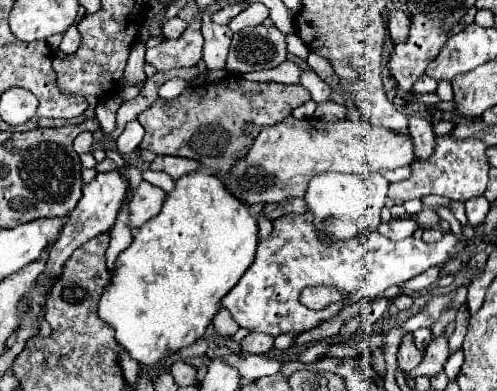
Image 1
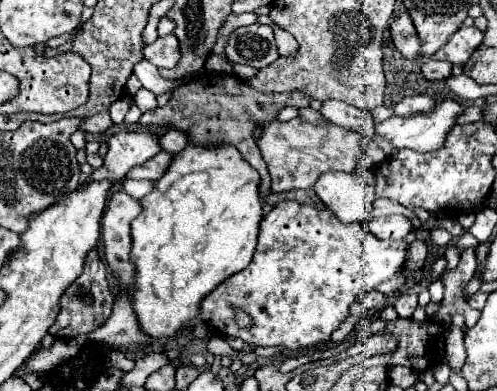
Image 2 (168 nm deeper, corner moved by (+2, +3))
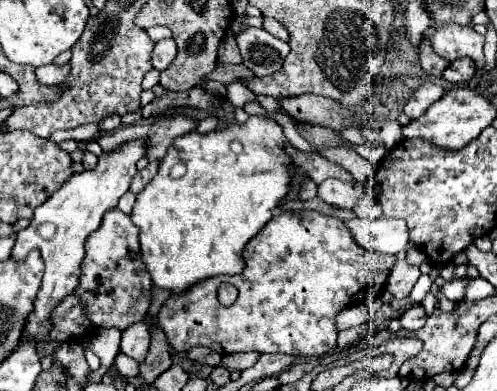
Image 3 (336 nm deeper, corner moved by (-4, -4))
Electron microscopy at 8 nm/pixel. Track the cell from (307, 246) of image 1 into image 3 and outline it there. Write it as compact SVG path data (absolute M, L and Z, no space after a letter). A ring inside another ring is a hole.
M284 211L272 217L266 227L254 235L244 247L246 267L238 275L210 277L198 281L184 293L170 295L160 309L160 327L166 333L168 345L186 353L192 347L208 347L216 353L288 353L298 357L320 357L336 347L336 315L350 305L350 299L360 287L374 281L376 275L386 277L396 263L392 255L380 255L356 247L342 221L316 211ZM222 281L238 289L238 299L230 307L222 307L216 299L216 289Z

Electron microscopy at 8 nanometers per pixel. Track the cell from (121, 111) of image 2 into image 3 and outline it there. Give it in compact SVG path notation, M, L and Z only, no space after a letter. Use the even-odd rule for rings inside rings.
M108 115L108 117L104 117L104 119L98 123L98 129L100 129L100 133L110 133L110 131L114 131L118 125L120 125L120 115Z

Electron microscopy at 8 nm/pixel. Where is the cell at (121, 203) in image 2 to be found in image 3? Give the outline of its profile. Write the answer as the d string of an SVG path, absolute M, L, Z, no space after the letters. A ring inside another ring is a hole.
M120 209L108 211L100 229L88 237L80 283L74 289L74 295L78 295L86 309L86 317L94 327L116 327L124 331L132 323L144 319L150 307L150 287L152 281L140 255L138 227Z

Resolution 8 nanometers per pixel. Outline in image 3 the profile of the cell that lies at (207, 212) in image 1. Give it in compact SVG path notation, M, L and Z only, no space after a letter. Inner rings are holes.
M250 117L246 123L234 123L234 125L228 125L224 129L214 129L210 133L190 131L190 133L174 139L174 143L168 147L166 157L158 165L158 173L146 185L146 189L138 193L138 199L136 199L136 205L134 205L134 211L132 211L132 223L140 229L142 259L146 263L146 267L150 271L150 277L152 277L152 283L156 287L170 289L172 293L182 293L190 285L194 285L194 283L198 283L202 279L208 279L208 277L214 277L214 275L236 275L236 273L240 273L244 269L244 259L242 259L244 245L272 219L272 211L276 209L276 205L290 193L292 159L286 153L286 145L288 145L288 139L286 139L282 127L270 117Z

